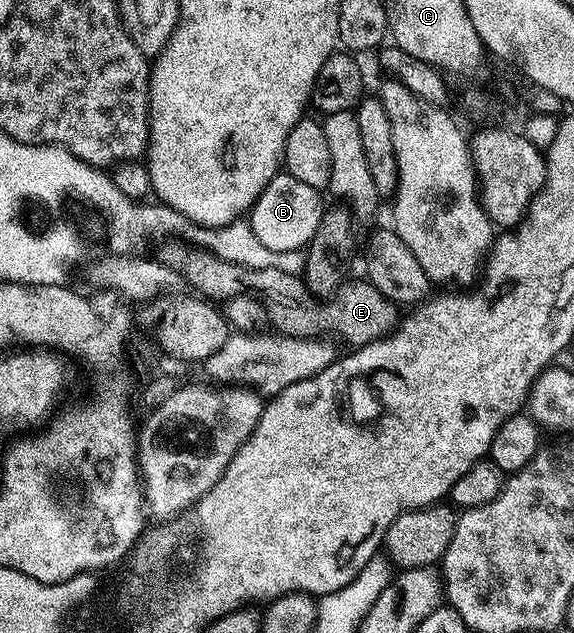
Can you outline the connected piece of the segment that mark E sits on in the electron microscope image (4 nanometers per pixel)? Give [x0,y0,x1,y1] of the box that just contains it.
[183,259,399,348]

